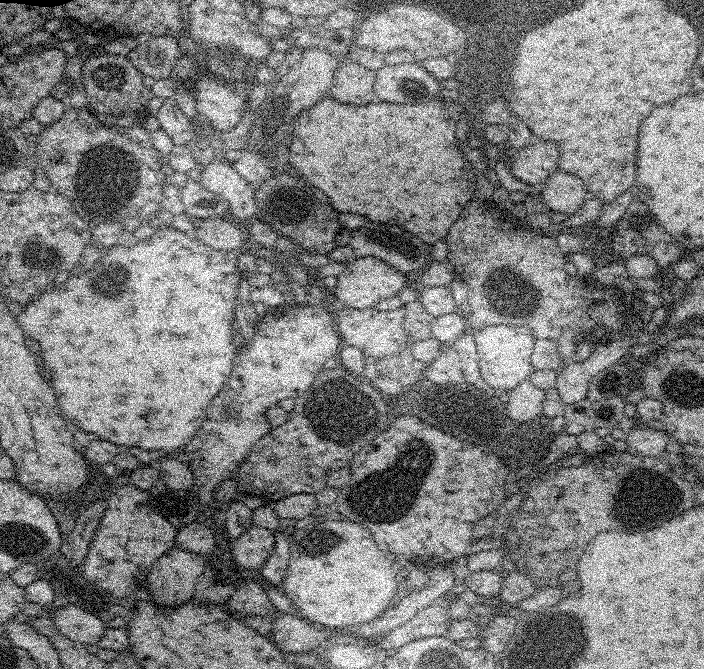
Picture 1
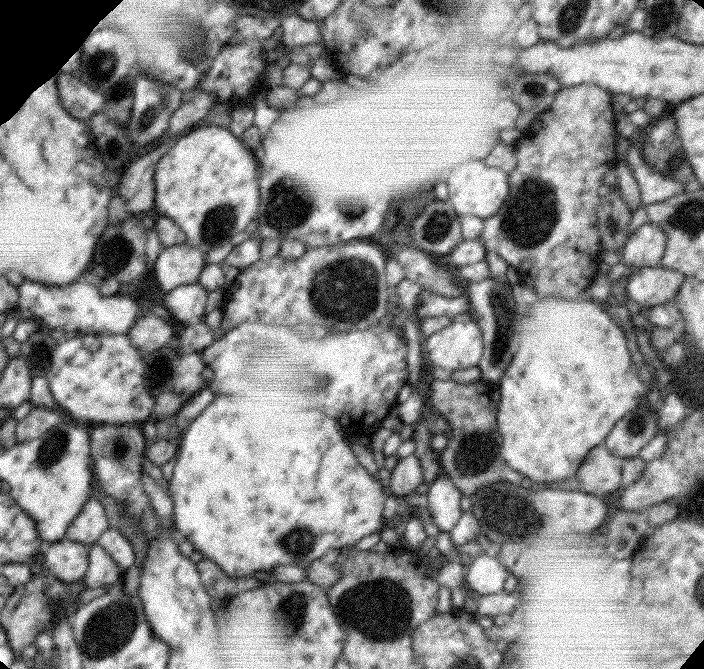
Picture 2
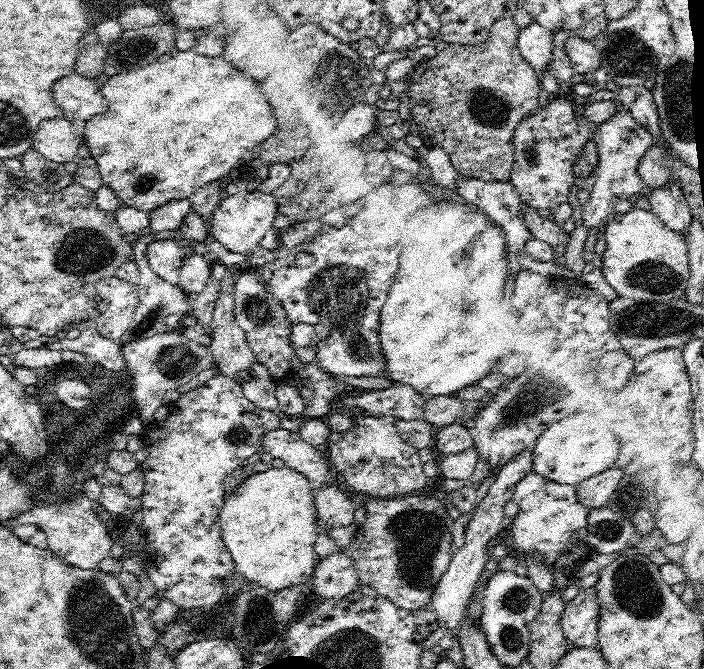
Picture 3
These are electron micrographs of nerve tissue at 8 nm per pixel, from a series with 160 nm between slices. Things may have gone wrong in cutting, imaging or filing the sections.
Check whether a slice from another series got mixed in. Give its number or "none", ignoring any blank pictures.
none

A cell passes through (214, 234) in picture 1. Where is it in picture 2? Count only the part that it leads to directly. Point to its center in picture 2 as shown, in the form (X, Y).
(406, 476)

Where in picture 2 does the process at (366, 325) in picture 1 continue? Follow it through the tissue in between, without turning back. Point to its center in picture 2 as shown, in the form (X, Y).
(434, 306)

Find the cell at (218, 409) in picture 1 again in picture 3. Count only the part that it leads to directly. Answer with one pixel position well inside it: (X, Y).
(354, 267)

